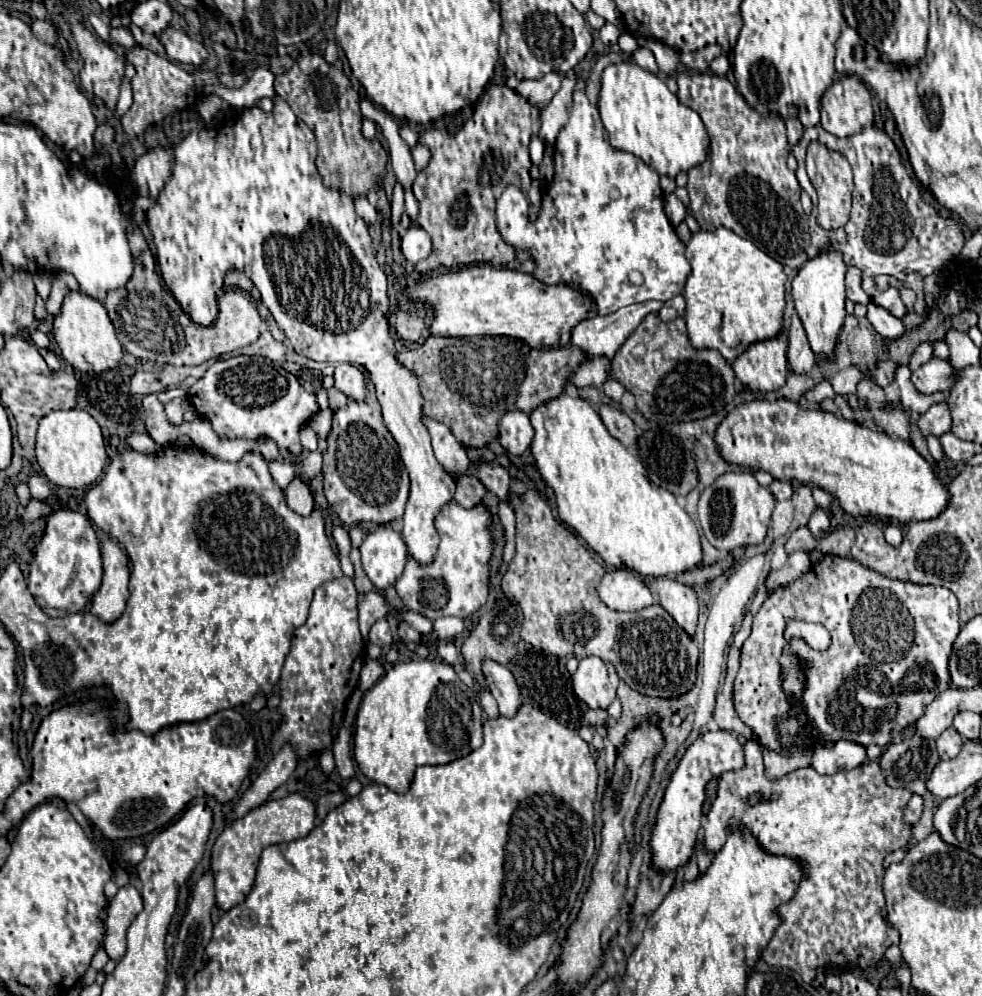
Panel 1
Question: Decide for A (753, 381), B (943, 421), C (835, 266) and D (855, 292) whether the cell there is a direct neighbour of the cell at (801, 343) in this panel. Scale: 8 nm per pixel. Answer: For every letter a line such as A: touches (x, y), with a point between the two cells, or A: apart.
A: touches (785, 352)
B: apart
C: touches (807, 337)
D: apart

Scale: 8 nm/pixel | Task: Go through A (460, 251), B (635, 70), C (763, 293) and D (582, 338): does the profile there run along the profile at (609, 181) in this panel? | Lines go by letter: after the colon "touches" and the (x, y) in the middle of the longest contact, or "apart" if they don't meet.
A: touches (494, 218)
B: touches (623, 150)
C: touches (691, 268)
D: touches (629, 304)

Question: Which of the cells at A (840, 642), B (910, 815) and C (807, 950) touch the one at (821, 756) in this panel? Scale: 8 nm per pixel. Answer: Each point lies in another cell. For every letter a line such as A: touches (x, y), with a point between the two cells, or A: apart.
A: touches (840, 740)
B: apart
C: touches (838, 770)

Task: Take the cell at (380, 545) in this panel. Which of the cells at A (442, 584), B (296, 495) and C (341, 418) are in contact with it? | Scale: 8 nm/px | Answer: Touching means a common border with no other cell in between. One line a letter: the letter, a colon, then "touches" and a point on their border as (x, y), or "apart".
A: touches (402, 573)
B: apart
C: touches (383, 524)

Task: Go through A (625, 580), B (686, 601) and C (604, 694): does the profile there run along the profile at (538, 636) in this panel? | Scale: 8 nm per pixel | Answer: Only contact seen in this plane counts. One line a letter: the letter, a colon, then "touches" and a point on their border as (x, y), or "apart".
A: touches (611, 608)
B: touches (675, 621)
C: touches (595, 656)

